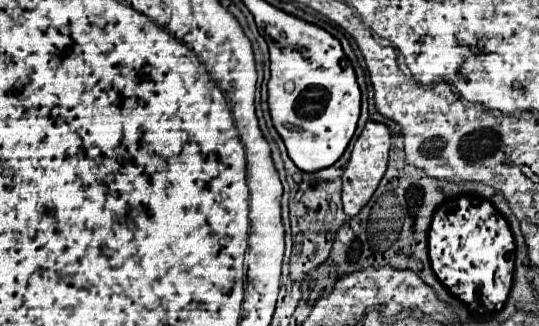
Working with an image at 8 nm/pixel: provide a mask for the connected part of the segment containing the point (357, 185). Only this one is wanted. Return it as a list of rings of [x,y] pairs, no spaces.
[[[367,121],[365,129],[361,131],[361,135],[357,137],[357,141],[353,145],[351,159],[343,173],[343,211],[347,213],[347,217],[355,217],[361,211],[361,207],[371,199],[371,195],[375,193],[375,189],[387,169],[389,147],[391,147],[389,127],[385,123]]]

